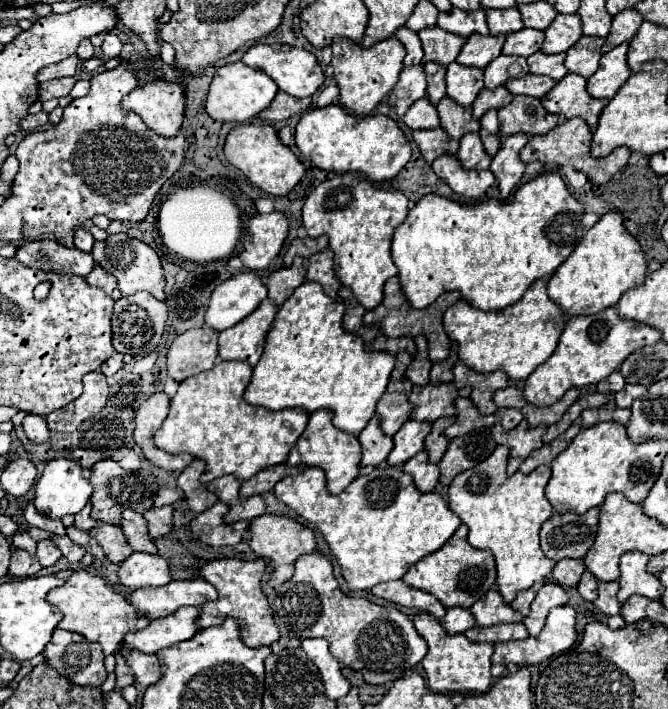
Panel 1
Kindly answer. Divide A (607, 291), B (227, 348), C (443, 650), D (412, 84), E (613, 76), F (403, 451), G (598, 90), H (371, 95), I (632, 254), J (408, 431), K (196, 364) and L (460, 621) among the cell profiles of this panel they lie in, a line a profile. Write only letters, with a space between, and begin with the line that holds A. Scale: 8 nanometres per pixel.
A I
B
C
D
E G
F J
H
K
L

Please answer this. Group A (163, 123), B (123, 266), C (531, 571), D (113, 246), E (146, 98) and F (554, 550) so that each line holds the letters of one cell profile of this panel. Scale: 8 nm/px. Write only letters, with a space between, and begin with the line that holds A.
A E
B D
C
F

